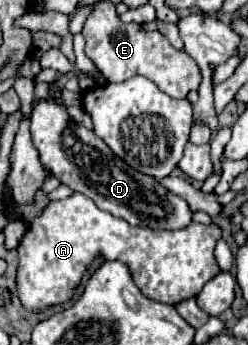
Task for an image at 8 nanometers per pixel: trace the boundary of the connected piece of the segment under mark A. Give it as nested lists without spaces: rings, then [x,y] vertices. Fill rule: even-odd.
[[[73,194],[67,200],[51,202],[43,214],[29,224],[29,230],[17,248],[17,294],[27,310],[61,304],[71,298],[85,268],[97,254],[101,254],[105,260],[125,262],[145,296],[157,302],[179,304],[181,300],[195,298],[203,284],[219,272],[213,256],[219,238],[221,230],[217,224],[203,226],[191,222],[183,230],[135,228],[125,220],[99,210],[91,198]]]

